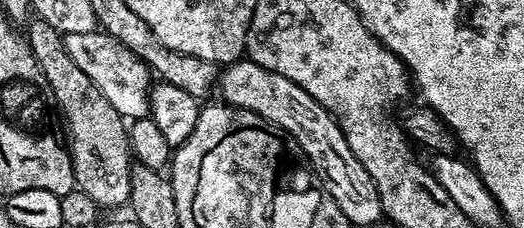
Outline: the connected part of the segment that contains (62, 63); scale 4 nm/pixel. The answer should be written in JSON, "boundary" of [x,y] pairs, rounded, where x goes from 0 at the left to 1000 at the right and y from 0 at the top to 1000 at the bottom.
{"boundary":[[[65,75],[48,105],[46,149],[92,355],[101,447],[115,491],[139,706],[143,816],[168,846],[193,912],[242,895],[248,868],[252,728],[242,526],[221,496],[221,478],[214,478],[206,425],[198,425],[198,408],[191,408],[191,390],[176,373],[176,351],[137,272],[137,250],[130,250],[116,136],[99,127],[92,92]]]}

